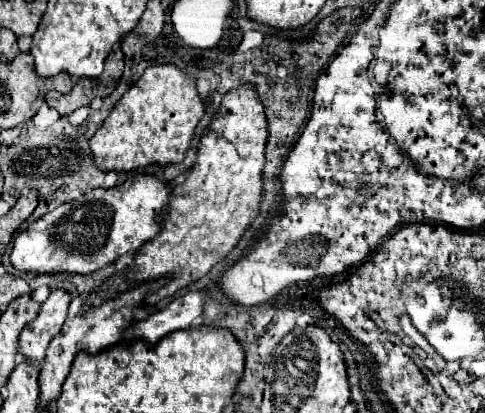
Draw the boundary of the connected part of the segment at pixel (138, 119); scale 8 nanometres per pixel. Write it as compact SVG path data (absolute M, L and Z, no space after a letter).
M174 64L150 66L142 78L120 98L110 116L90 138L96 166L102 170L128 172L146 164L182 162L204 116L204 102L198 94L196 80Z

